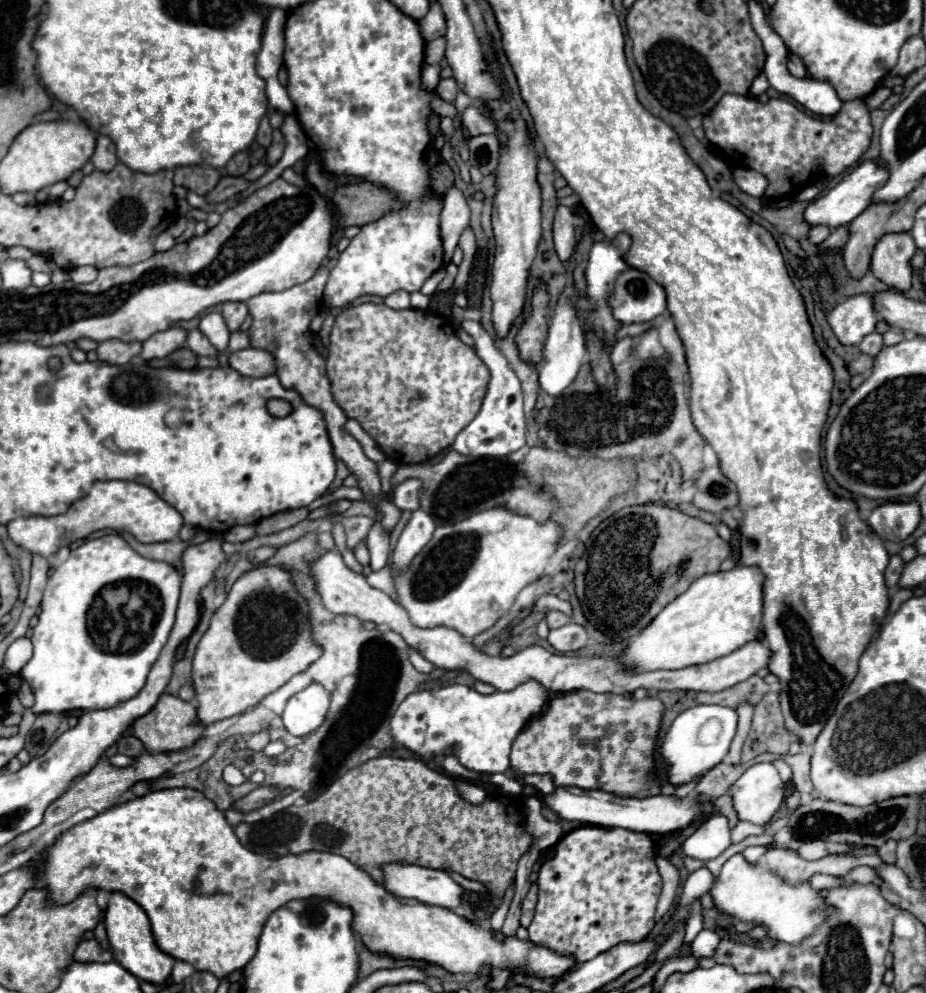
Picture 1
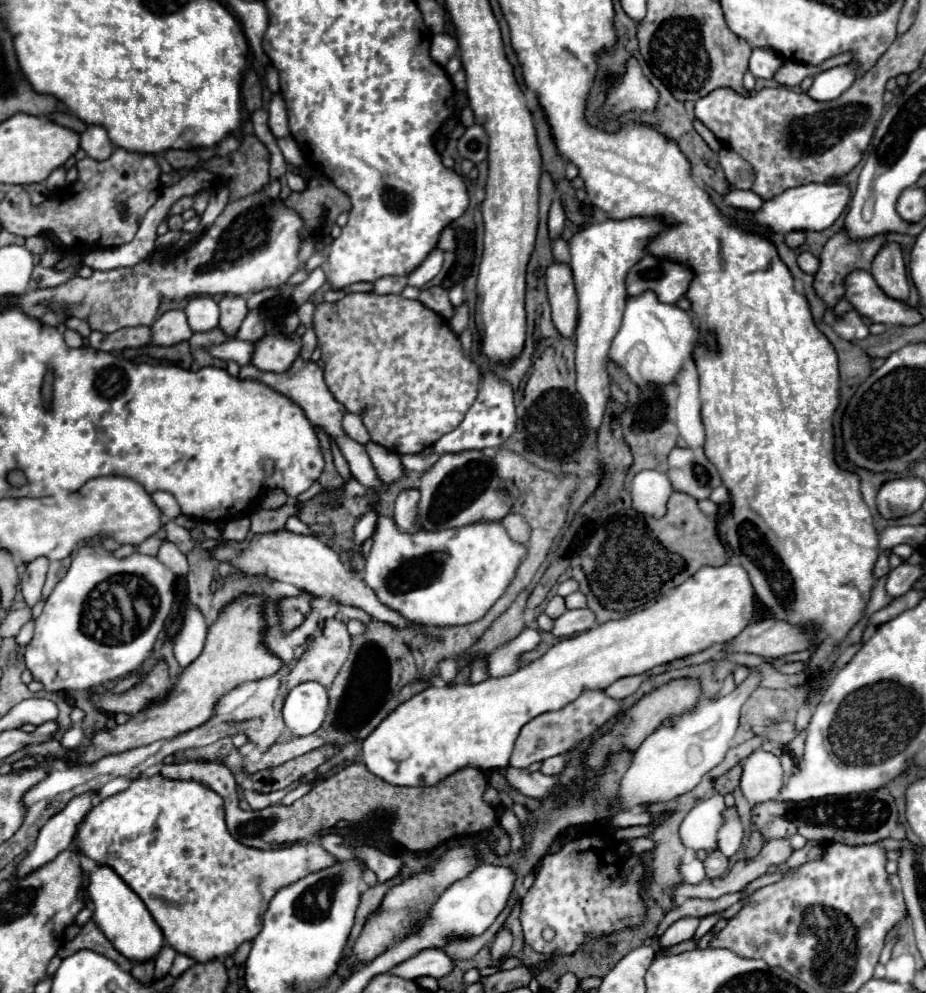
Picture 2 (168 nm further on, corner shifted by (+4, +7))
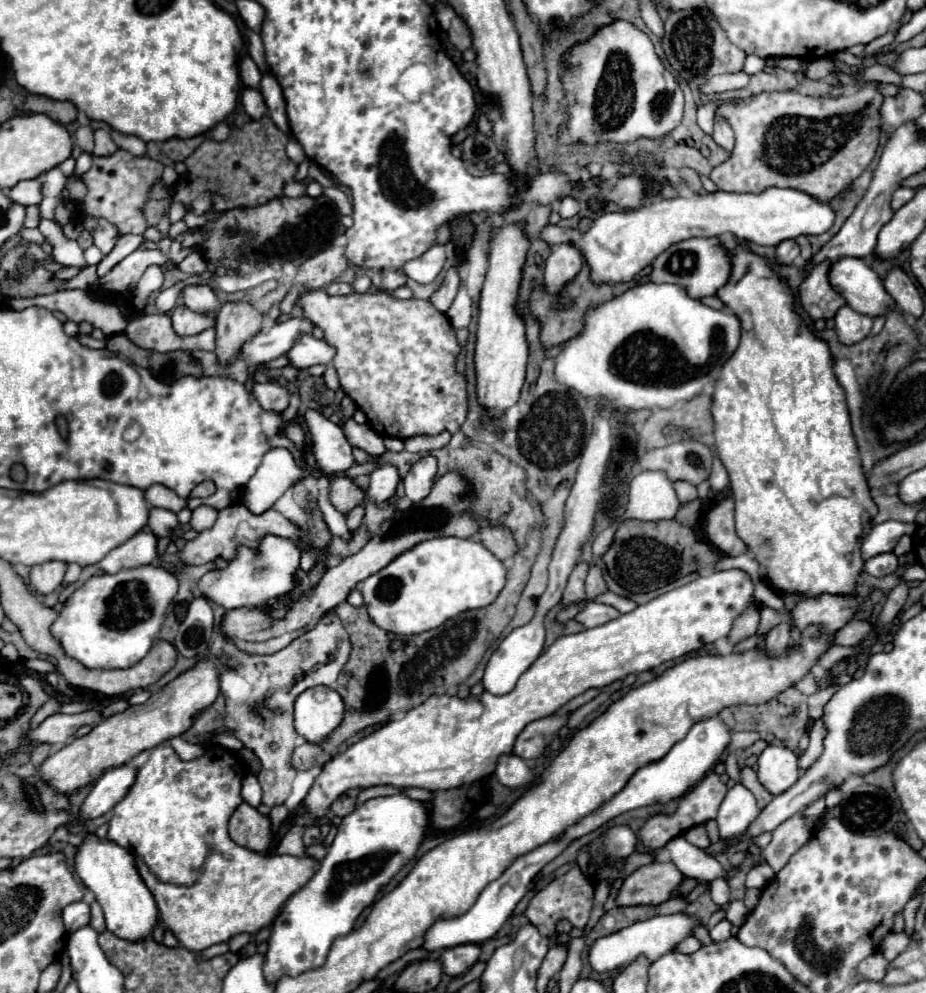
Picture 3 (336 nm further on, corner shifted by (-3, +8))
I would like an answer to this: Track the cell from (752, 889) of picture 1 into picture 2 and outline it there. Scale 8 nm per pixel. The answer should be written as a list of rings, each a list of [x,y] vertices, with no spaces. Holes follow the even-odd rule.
[[[726,807],[722,815],[726,819],[724,819],[724,825],[718,831],[718,849],[726,857],[732,857],[742,845],[744,827],[742,827],[742,821],[740,821],[740,815],[738,815],[736,807]]]

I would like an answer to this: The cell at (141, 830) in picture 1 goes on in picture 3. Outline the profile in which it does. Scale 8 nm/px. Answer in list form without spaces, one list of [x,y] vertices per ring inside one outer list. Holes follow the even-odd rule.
[[[157,746],[147,764],[137,772],[125,798],[111,810],[107,840],[133,852],[137,870],[157,902],[163,924],[175,934],[179,944],[191,952],[203,952],[213,944],[229,942],[231,936],[257,934],[271,926],[287,898],[303,888],[321,866],[317,858],[307,854],[259,854],[229,838],[227,820],[243,802],[243,772],[237,768],[243,768],[241,760],[219,746],[207,748],[201,758],[191,762],[179,760],[169,746]]]

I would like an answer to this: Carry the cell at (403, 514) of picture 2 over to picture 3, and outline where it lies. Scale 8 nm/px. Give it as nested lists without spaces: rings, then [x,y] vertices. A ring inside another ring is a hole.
[[[425,456],[411,466],[409,474],[403,480],[403,486],[405,486],[405,496],[413,504],[419,504],[431,492],[435,472],[437,472],[437,460],[433,456]]]

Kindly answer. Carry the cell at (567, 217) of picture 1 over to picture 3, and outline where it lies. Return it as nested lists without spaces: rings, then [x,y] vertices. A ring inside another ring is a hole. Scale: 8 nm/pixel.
[[[563,196],[559,206],[557,206],[557,212],[561,218],[571,218],[579,212],[579,200],[577,198],[571,198],[571,196]]]

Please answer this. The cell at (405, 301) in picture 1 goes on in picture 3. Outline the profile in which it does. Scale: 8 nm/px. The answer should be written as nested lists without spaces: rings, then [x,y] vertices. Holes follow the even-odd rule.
[[[379,270],[379,272],[371,272],[369,276],[371,276],[371,282],[375,288],[387,290],[387,292],[401,288],[407,282],[405,272],[393,272],[393,270]]]

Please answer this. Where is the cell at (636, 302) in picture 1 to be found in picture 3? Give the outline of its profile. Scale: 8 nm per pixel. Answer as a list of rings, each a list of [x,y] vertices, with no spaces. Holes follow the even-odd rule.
[[[689,238],[689,240],[669,246],[665,252],[661,252],[655,258],[651,268],[653,268],[649,274],[651,282],[679,284],[687,290],[687,294],[691,298],[715,296],[715,292],[727,282],[729,272],[731,272],[731,266],[725,256],[725,248],[723,248],[721,240],[707,240],[707,238]]]

